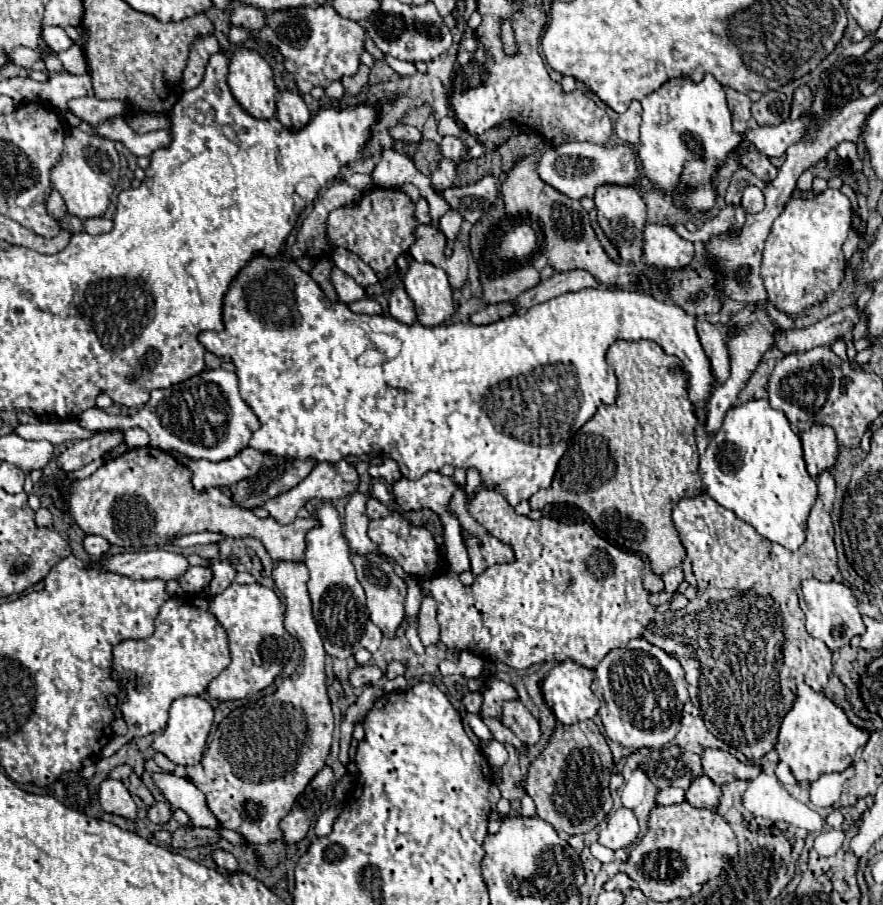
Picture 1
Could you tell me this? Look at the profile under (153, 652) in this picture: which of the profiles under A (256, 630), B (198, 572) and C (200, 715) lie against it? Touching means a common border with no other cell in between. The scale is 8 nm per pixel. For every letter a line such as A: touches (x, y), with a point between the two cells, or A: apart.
A: touches (227, 640)
B: touches (194, 594)
C: touches (170, 706)

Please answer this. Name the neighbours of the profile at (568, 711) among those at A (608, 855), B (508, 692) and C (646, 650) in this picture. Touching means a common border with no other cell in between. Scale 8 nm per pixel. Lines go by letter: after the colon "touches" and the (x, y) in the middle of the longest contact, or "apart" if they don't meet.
A: apart
B: apart
C: touches (594, 692)

